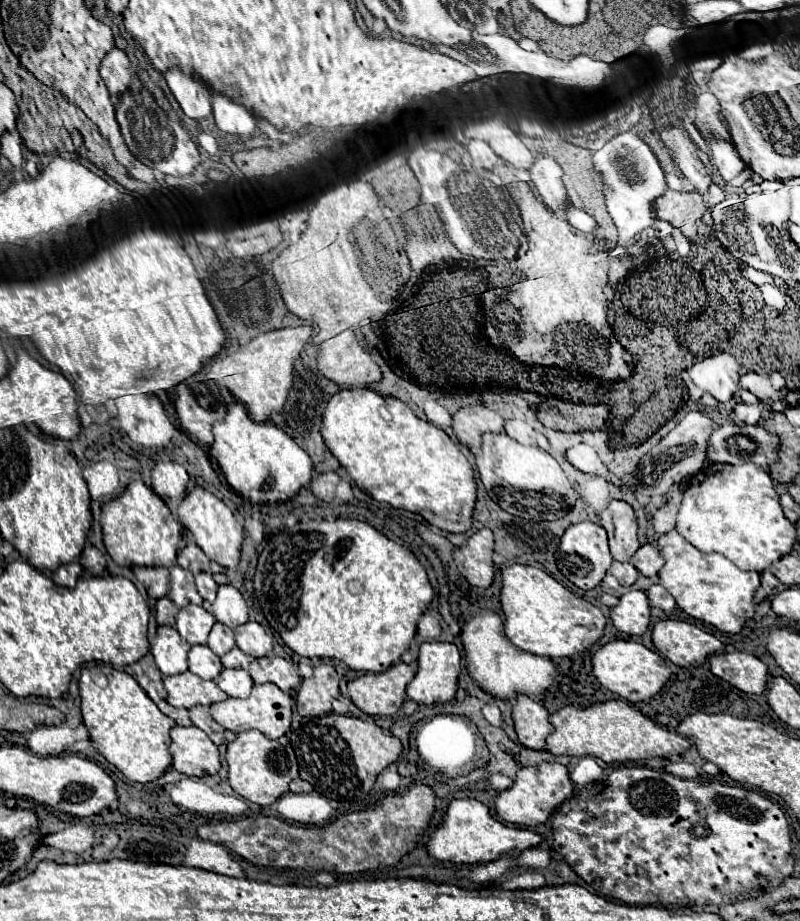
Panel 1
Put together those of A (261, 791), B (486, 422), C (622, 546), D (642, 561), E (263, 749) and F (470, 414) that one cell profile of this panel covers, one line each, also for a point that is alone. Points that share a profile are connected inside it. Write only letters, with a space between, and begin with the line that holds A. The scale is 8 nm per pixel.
A E
B F
C
D

